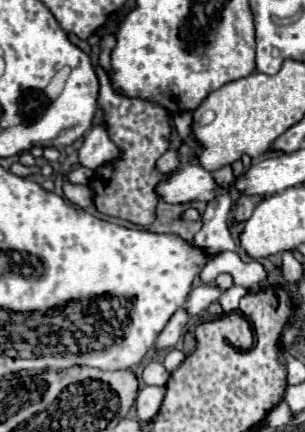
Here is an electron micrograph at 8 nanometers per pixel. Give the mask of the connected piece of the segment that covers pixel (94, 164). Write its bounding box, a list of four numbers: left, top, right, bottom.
[79,123,121,169]

